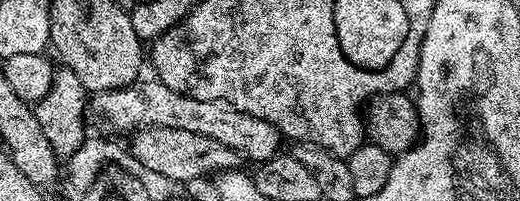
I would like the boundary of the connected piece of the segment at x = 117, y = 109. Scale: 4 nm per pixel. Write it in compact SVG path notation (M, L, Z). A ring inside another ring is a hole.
M142 79L123 89L95 93L88 109L114 133L129 134L139 127L176 127L180 131L196 131L196 135L208 135L208 139L216 139L216 143L222 143L224 147L236 151L245 160L247 157L253 163L271 161L279 156L278 144L284 141L277 127L264 119L236 111L223 101L201 101L180 95L180 91L164 87L164 83L157 79Z

